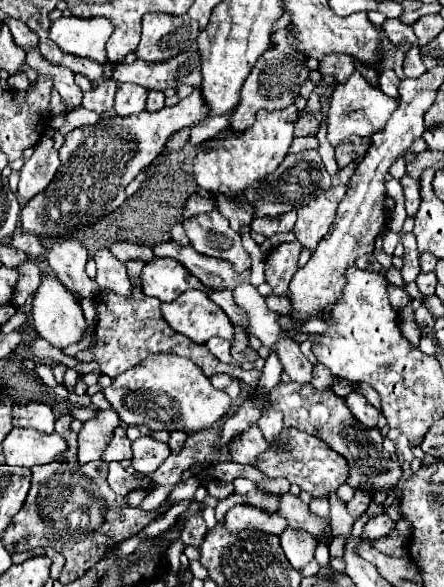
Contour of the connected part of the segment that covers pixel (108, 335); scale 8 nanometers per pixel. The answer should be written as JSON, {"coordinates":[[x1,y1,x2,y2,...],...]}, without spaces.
{"coordinates":[[128,260,126,262,128,278,132,282,132,296,130,298,118,296,110,290,96,292,96,296,94,296,94,302,96,302,96,344,94,344,94,348,86,348,84,352,78,352,76,360,78,362,98,362,102,372,114,378,120,372,126,372,126,368,132,368,134,364,140,364,142,360,146,360,146,356,150,356,150,354,170,352,170,354,190,358,196,366,202,368,202,372,206,372,208,378,224,372,224,374,244,382,252,390,256,390,258,380,260,380,260,370,248,370,246,372,246,370,236,368,232,364,222,364,220,360,214,360,214,356,210,356,210,350,206,346,190,342,186,336,174,332,166,324,166,320,162,320,162,316,160,316,160,304,162,302,144,296,142,288,138,288,138,274,140,274,142,266,144,266,142,260]]}

